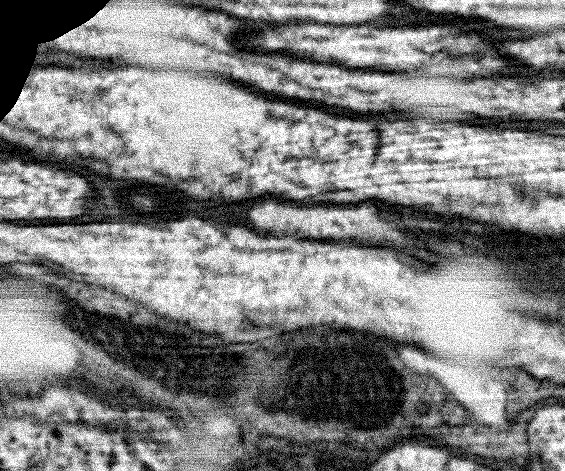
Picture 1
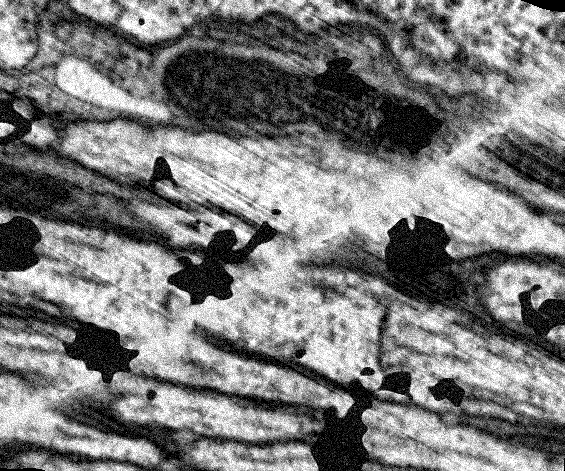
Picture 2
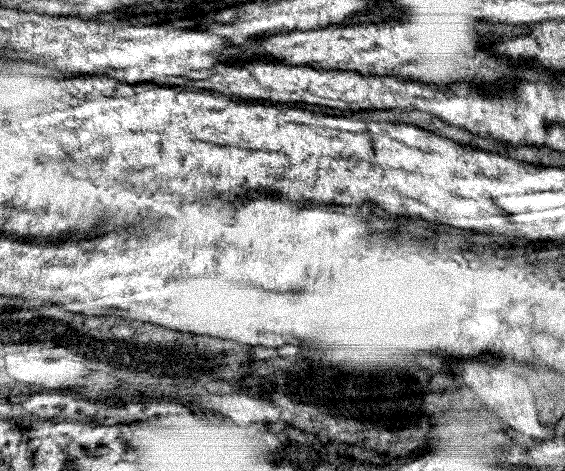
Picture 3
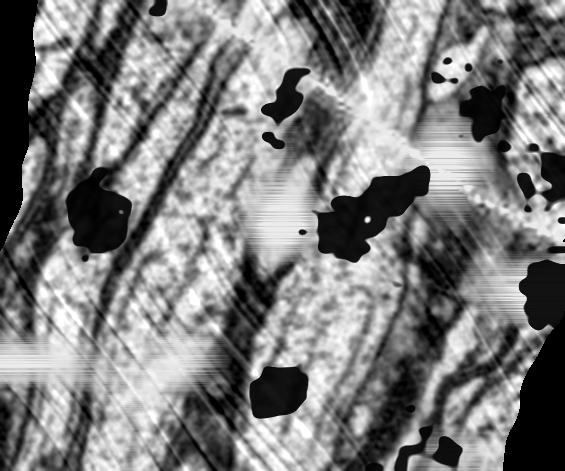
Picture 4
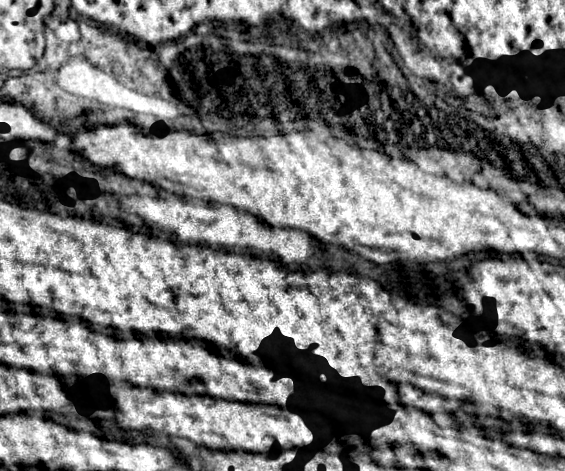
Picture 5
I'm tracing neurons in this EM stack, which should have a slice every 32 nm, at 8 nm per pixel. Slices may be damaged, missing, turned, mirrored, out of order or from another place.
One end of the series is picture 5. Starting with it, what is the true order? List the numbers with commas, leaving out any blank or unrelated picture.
5, 2, 1, 3, 4

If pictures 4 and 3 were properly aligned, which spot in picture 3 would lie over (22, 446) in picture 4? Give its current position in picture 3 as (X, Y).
(15, 11)

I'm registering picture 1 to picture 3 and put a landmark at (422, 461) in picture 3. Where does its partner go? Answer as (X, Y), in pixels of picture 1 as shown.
(395, 456)

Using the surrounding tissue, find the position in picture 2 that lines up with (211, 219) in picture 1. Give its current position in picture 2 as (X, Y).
(367, 254)

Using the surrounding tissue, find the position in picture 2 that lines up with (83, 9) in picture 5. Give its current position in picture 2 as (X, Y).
(79, 10)

